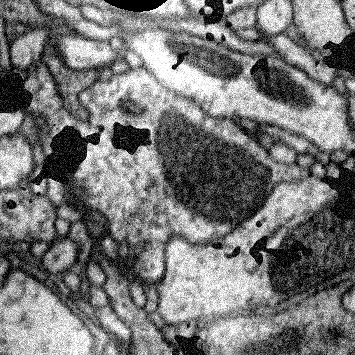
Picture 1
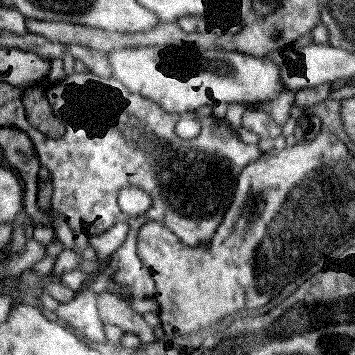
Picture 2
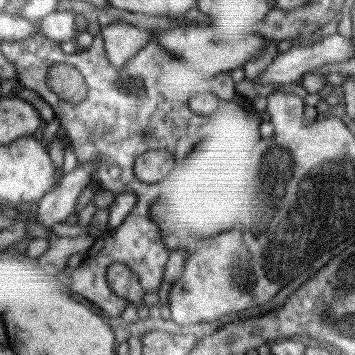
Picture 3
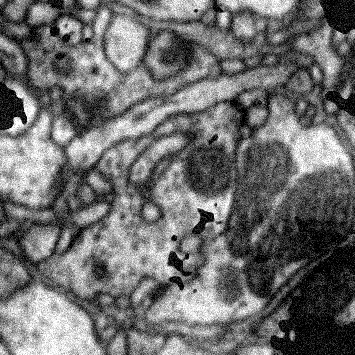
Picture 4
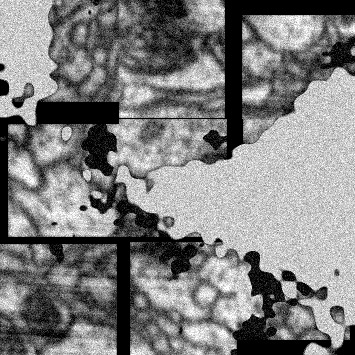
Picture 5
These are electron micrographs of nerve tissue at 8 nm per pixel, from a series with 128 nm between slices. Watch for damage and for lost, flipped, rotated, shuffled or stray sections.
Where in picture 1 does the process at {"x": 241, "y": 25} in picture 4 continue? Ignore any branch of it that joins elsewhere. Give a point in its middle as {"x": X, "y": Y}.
{"x": 273, "y": 17}

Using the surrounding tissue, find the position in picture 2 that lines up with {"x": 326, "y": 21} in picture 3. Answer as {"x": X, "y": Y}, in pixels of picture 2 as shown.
{"x": 305, "y": 37}

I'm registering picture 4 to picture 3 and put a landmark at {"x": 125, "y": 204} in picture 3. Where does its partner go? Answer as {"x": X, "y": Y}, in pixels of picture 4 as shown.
{"x": 111, "y": 197}

